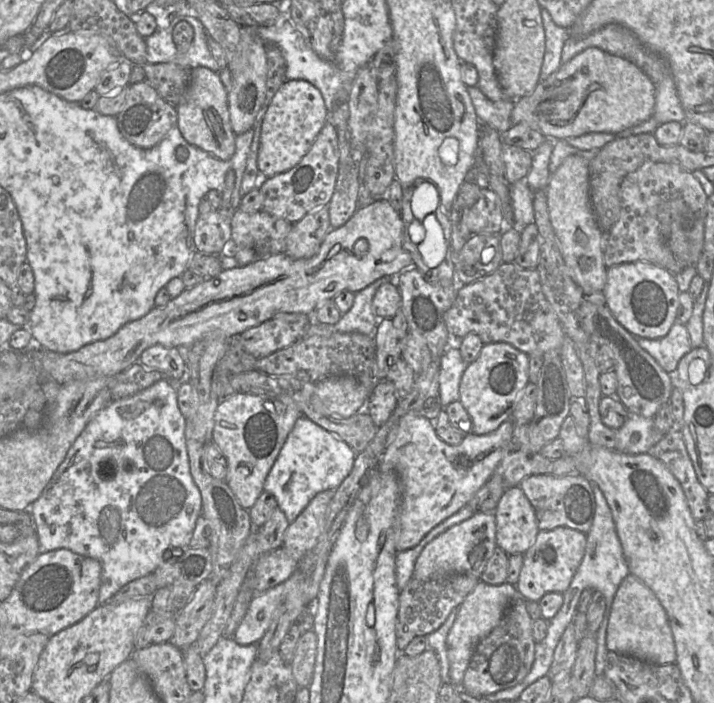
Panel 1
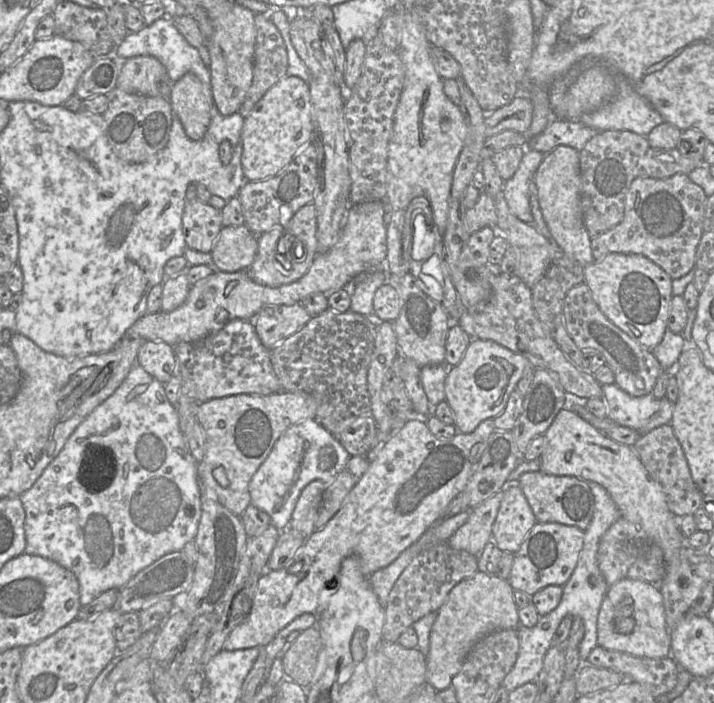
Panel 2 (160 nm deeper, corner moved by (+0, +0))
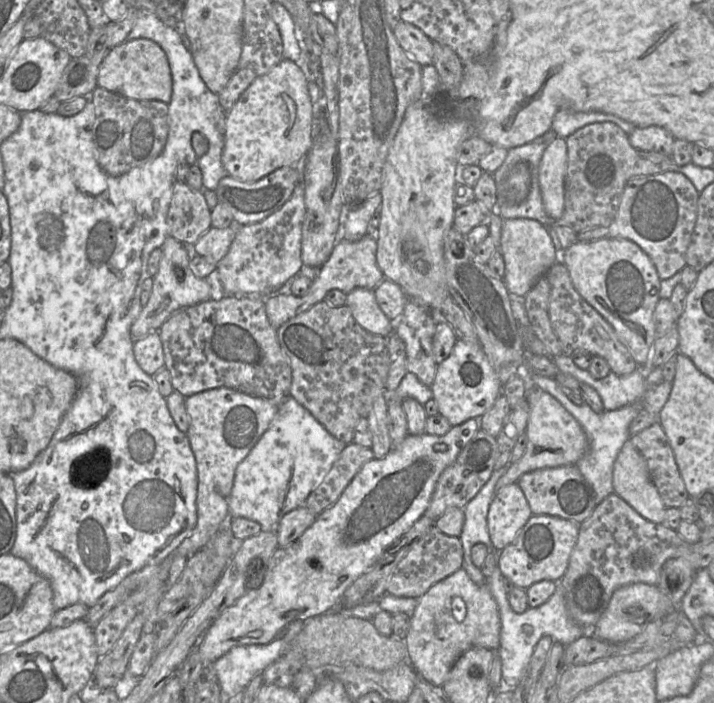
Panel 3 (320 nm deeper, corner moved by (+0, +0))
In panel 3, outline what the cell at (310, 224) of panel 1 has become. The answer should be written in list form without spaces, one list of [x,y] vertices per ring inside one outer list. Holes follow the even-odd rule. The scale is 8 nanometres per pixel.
[[[299,183],[283,206],[264,220],[237,226],[228,253],[216,264],[213,281],[217,294],[268,297],[304,271],[301,260],[302,223],[306,209],[304,187]]]

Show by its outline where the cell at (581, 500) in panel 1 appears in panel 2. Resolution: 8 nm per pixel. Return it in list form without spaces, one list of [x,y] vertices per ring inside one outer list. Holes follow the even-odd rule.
[[[541,471],[523,473],[518,481],[537,522],[560,523],[575,526],[584,531],[588,527],[594,510],[594,497],[587,483],[572,476],[556,476]]]

